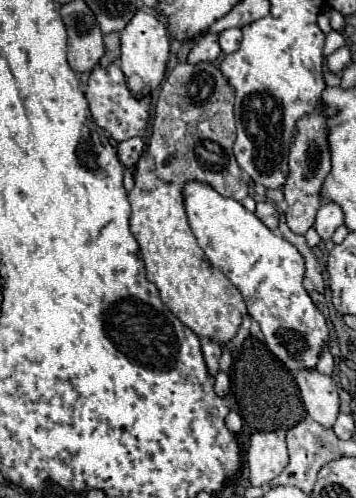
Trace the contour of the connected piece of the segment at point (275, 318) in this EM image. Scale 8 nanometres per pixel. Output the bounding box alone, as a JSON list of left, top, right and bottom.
[183,181,329,369]

